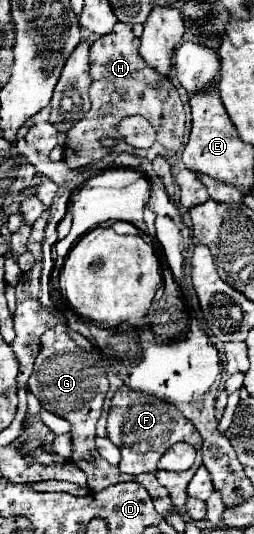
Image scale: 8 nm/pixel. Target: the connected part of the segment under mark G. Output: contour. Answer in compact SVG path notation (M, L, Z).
M57 324L55 326L55 334L57 340L51 348L41 348L35 366L33 366L33 374L29 378L29 390L39 398L41 406L61 418L65 418L67 422L71 422L71 462L83 470L87 474L87 486L93 492L103 490L105 486L113 486L117 482L125 482L125 480L135 480L139 484L145 486L145 490L151 494L155 510L165 516L167 512L175 510L167 488L159 484L159 480L153 474L141 474L141 476L129 476L119 472L117 466L109 464L107 460L101 458L101 454L95 448L95 424L99 420L101 408L103 408L103 398L109 390L109 382L105 376L105 368L101 364L101 354L99 350L85 342L83 344L71 334L71 328L67 324Z

